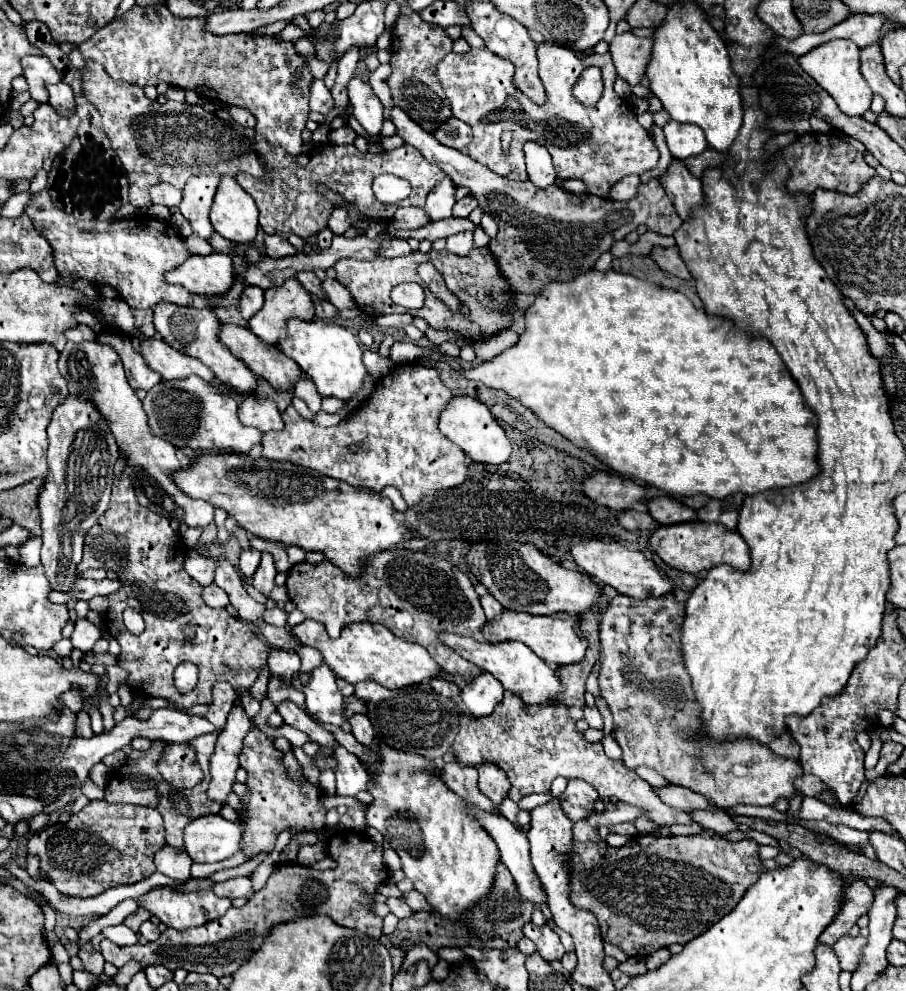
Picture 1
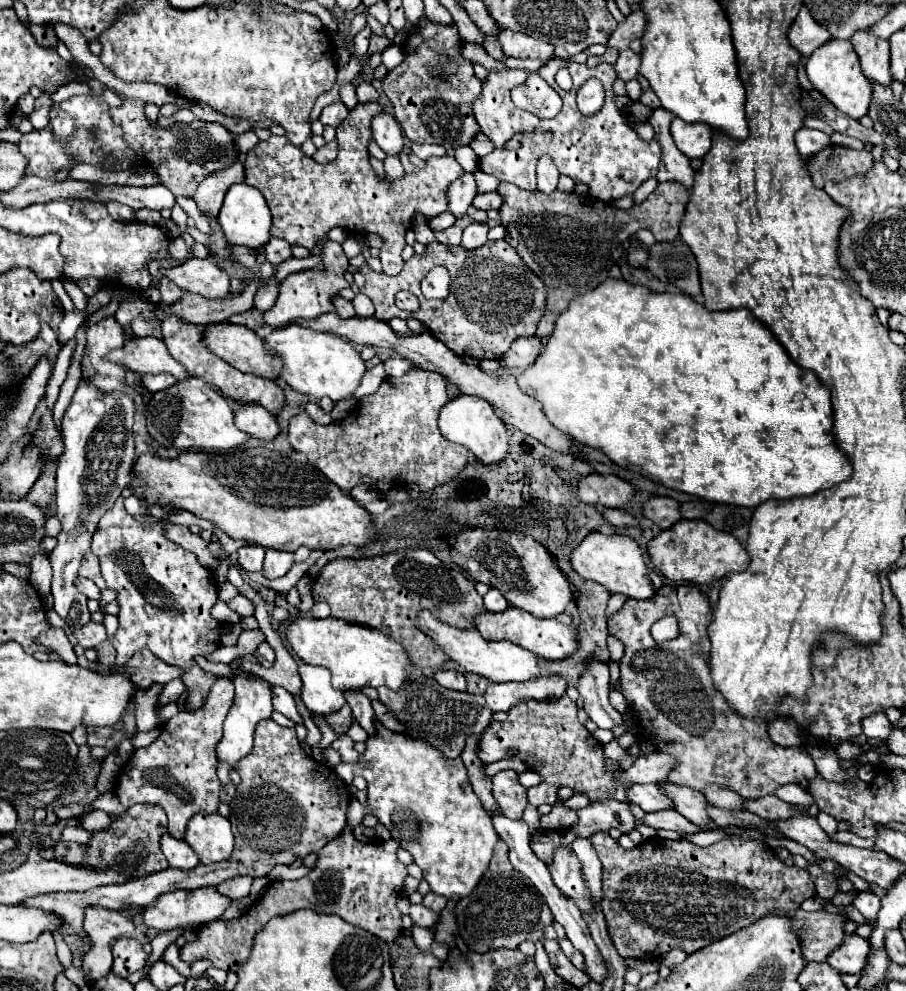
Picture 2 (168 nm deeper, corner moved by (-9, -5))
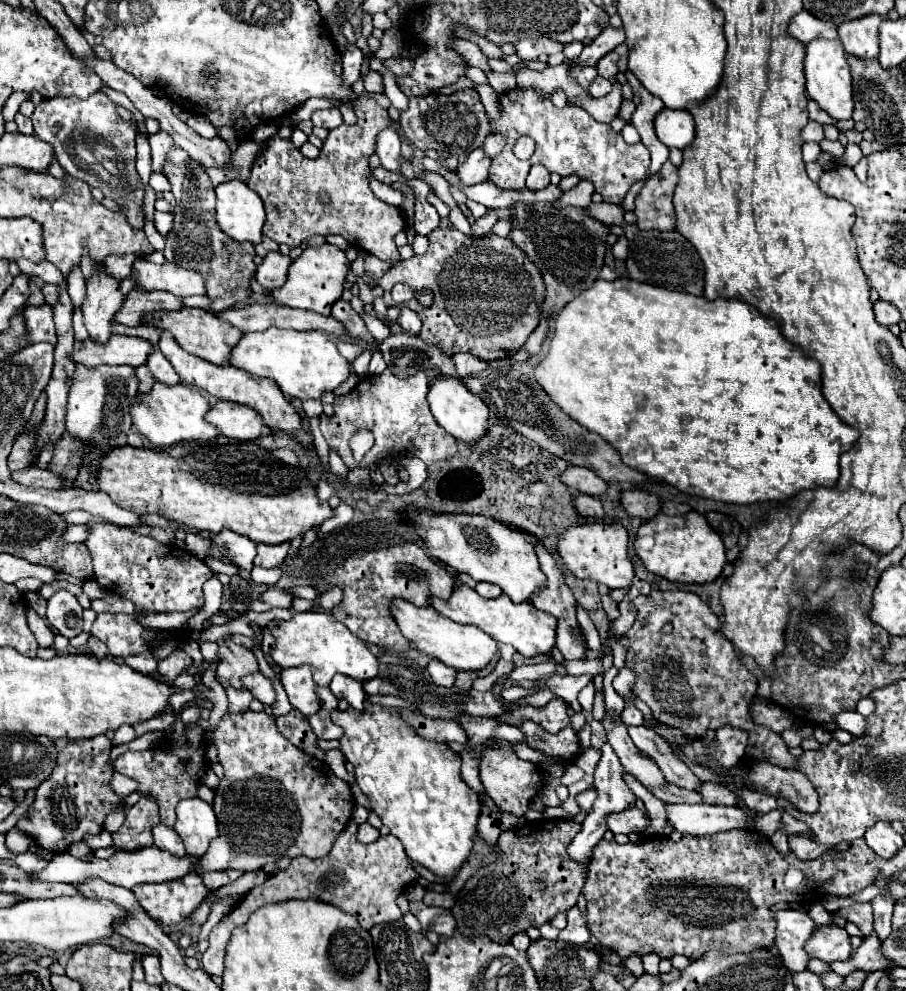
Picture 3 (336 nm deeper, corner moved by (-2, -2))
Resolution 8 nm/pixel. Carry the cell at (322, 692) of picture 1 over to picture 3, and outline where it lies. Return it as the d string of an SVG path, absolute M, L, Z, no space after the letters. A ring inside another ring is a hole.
M307 664L297 666L297 668L285 668L281 672L281 682L293 708L301 710L307 716L321 710L321 698L317 696L317 684Z

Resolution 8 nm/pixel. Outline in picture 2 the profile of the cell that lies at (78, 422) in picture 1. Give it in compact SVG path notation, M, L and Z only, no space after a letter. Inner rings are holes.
M80 381L70 407L66 409L66 415L62 419L62 441L64 441L64 453L58 463L58 475L56 475L56 509L58 519L62 521L62 531L58 535L58 545L50 553L52 563L52 595L54 595L54 611L66 621L66 625L78 629L90 621L90 611L86 607L86 597L74 587L74 579L78 577L78 567L82 561L82 553L90 549L90 539L96 531L96 525L100 517L112 509L114 501L120 497L122 489L132 479L132 463L134 463L134 435L132 435L132 423L134 423L134 401L126 393L116 397L116 393L100 393L98 389L92 389L88 381Z

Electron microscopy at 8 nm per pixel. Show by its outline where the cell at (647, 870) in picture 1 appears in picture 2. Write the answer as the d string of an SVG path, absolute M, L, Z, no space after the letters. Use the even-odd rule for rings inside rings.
M596 833L590 841L602 861L604 897L600 907L606 917L612 943L622 957L640 959L648 955L648 961L658 961L676 947L686 953L696 953L718 939L754 925L768 913L792 917L804 899L816 895L808 869L784 865L768 845L746 837L724 837L708 847L698 847L688 839L666 841L654 837L654 845L652 841L644 841L634 849L624 849L608 833Z

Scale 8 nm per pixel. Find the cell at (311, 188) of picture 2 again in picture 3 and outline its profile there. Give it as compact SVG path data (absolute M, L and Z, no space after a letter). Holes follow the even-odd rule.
M359 96L355 100L355 114L357 114L355 124L351 124L351 126L341 124L341 126L329 130L329 136L321 148L321 154L315 160L307 160L291 144L291 140L283 140L279 136L269 138L265 142L261 154L257 154L257 158L251 166L251 176L249 176L247 186L253 188L253 192L257 192L265 204L267 220L263 226L263 234L267 238L295 248L313 234L323 234L323 236L341 234L347 242L351 242L351 246L363 248L369 254L377 256L379 260L385 260L385 262L391 262L391 266L397 266L401 256L397 252L393 236L403 230L403 214L399 208L389 206L389 204L381 202L379 198L375 198L375 194L369 188L369 176L372 176L369 157L375 152L375 136L379 134L379 130L383 130L383 126L389 126L391 118L389 118L387 110L381 108L377 104L377 100L373 100L371 96ZM321 194L329 196L327 204L321 202Z

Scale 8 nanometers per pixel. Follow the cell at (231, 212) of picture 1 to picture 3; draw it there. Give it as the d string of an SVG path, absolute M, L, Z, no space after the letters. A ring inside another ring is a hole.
M231 180L215 188L217 194L217 224L237 242L261 242L265 210L261 198L247 188L245 182Z

